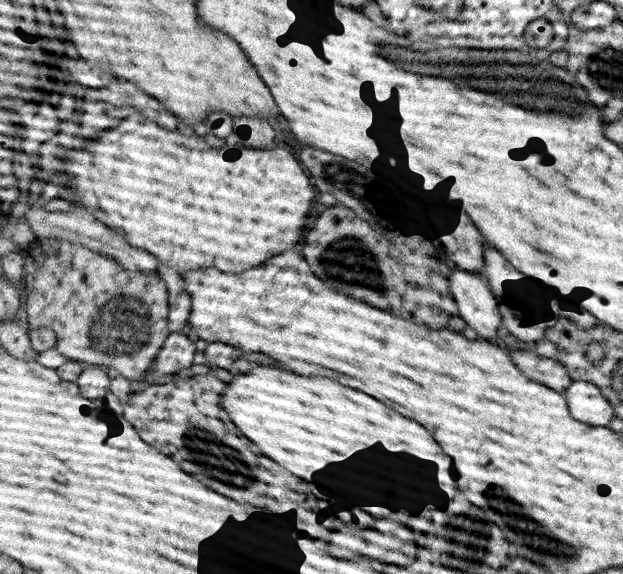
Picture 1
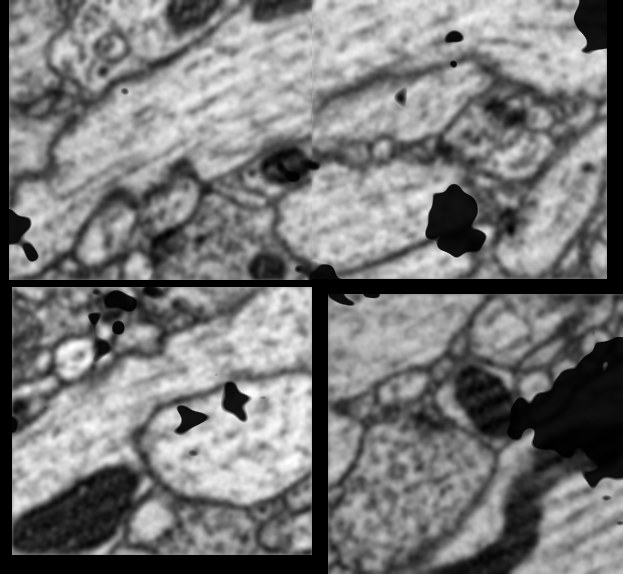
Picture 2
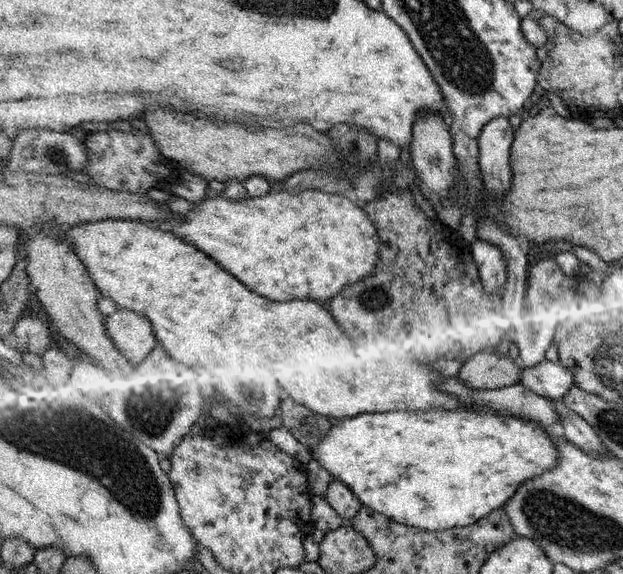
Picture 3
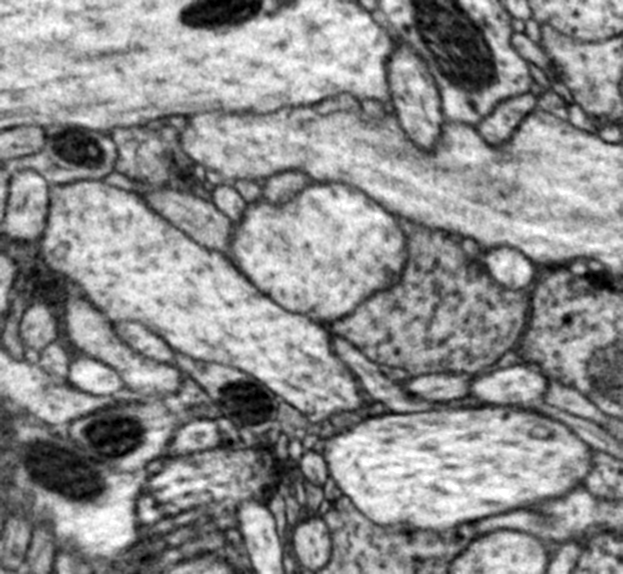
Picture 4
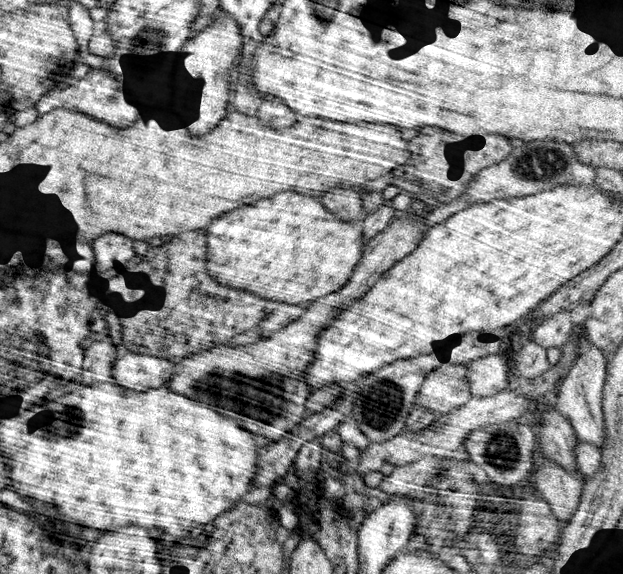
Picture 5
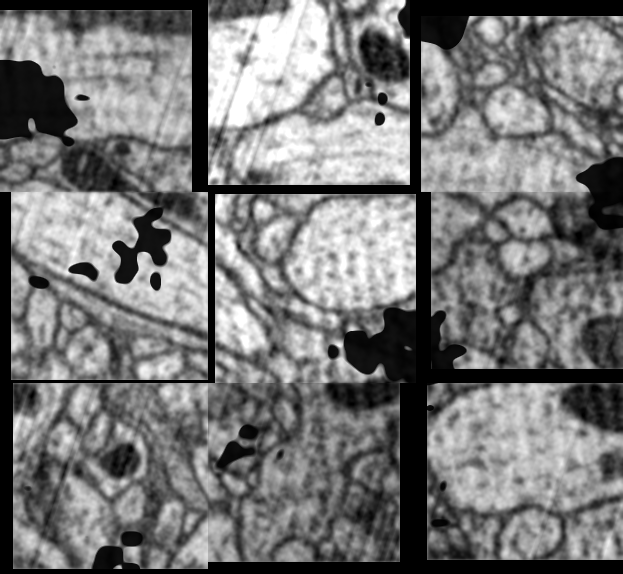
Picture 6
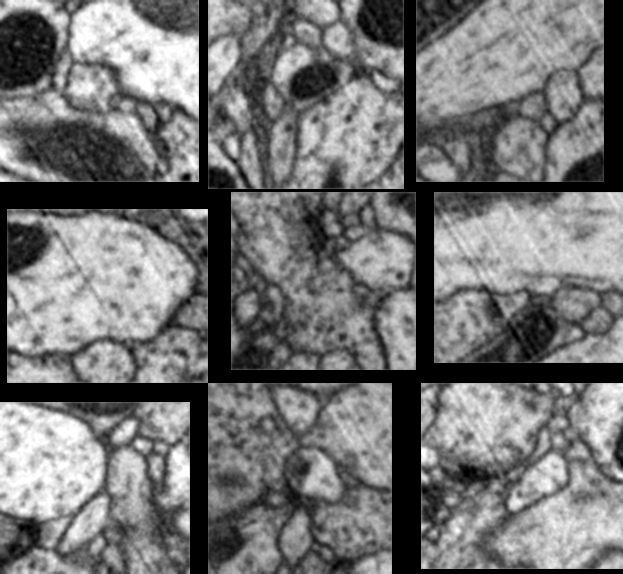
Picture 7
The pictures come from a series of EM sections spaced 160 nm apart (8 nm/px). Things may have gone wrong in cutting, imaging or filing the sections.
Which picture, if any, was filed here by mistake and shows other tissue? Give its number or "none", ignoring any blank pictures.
none

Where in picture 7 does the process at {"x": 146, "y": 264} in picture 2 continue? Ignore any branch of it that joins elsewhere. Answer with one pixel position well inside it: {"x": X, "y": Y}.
{"x": 298, "y": 408}

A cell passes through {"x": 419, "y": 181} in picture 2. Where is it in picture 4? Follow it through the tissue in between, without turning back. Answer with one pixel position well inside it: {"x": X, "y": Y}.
{"x": 325, "y": 259}

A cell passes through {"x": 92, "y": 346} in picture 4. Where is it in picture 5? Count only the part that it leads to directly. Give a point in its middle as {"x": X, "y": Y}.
{"x": 446, "y": 388}

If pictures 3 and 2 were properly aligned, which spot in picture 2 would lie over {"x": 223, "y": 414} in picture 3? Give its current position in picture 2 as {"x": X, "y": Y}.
{"x": 426, "y": 424}

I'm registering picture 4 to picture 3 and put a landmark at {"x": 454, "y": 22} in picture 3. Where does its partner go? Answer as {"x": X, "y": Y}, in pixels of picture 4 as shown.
{"x": 446, "y": 10}

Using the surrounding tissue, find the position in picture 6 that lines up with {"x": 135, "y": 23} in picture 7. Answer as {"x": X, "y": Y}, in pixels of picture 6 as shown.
{"x": 264, "y": 27}

